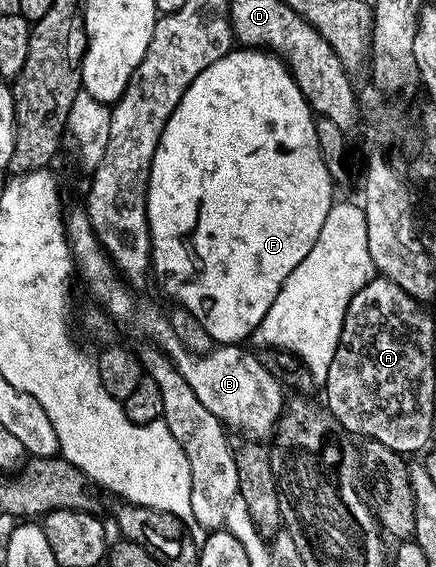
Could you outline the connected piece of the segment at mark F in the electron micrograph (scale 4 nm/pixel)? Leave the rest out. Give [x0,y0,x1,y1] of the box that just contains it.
[145,47,335,345]

